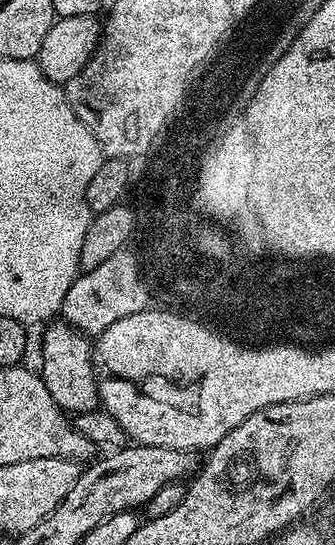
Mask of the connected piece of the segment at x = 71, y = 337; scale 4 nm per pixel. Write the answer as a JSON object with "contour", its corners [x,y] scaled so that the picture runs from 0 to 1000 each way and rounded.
{"contour":[[[191,591],[149,593],[134,606],[122,617],[116,688],[152,721],[152,730],[164,730],[182,754],[197,760],[293,754],[290,675],[278,668],[281,633],[269,618]]]}

